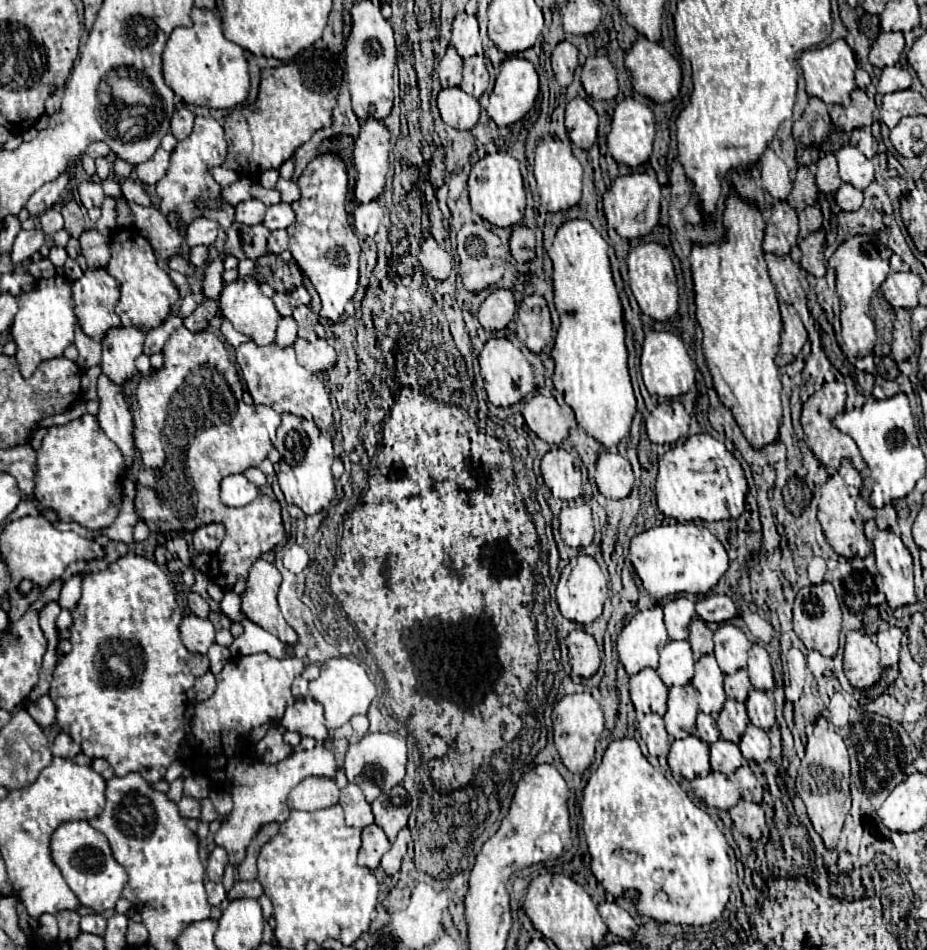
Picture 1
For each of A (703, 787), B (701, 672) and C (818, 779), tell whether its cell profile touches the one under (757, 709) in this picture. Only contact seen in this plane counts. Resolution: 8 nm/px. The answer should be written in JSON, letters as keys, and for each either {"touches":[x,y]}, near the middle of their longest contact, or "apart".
{"A":"apart","B":"apart","C":"apart"}

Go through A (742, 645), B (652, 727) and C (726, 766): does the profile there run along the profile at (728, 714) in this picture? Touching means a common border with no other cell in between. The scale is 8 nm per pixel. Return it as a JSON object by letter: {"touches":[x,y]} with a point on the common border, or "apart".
{"A":"apart","B":"apart","C":{"touches":[728,740]}}

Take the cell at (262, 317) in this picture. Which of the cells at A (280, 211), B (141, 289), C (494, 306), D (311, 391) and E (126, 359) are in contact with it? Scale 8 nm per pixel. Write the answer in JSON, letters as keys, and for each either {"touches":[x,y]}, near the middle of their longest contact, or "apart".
{"A":"apart","B":"apart","C":"apart","D":{"touches":[261,346]},"E":"apart"}

